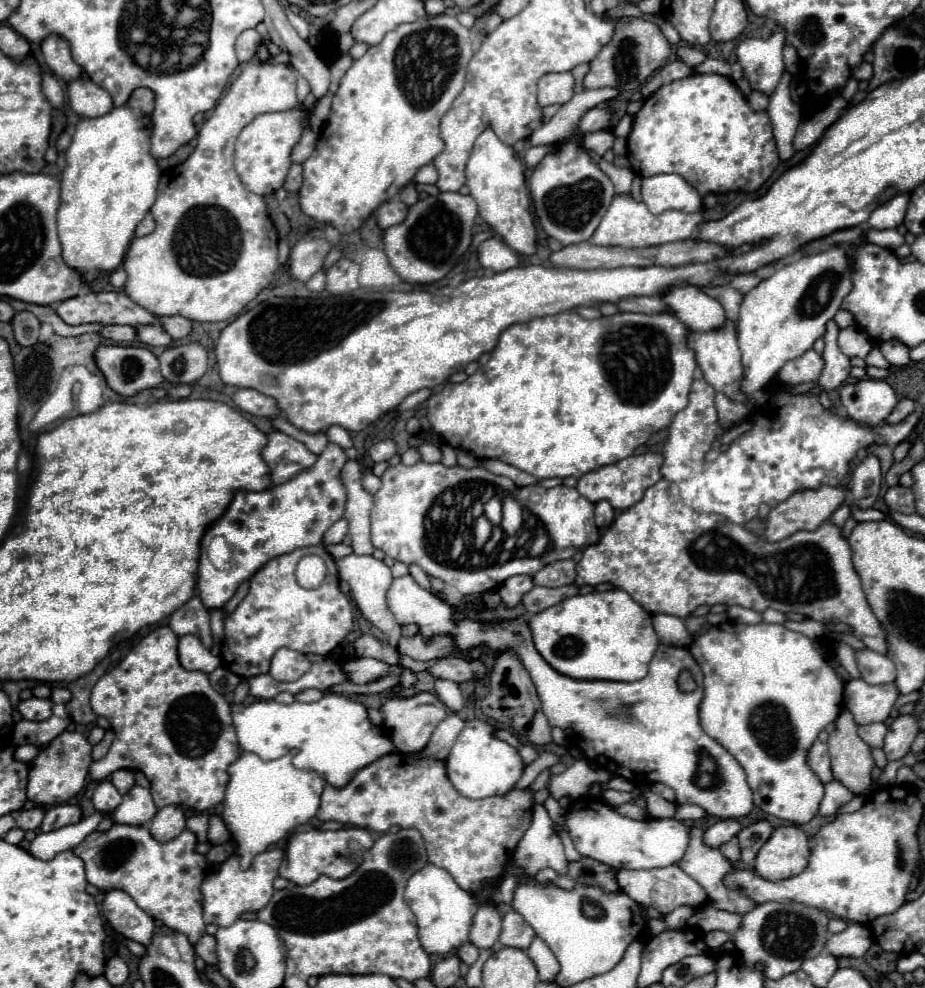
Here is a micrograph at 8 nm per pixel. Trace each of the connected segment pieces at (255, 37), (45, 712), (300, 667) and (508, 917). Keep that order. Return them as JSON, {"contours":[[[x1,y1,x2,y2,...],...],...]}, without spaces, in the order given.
{"contours":[[[254,29,244,31,244,33,238,37,238,41,236,41,236,55,238,55,238,59,240,59,242,63,250,61,250,59,256,55,260,43,262,43,262,37,258,35,258,31,254,31]],[[30,697,26,701,20,701,18,711,28,721,44,721,44,719,48,719,52,715,52,701,50,699]],[[278,649,270,663,270,675,276,681,296,681,310,669,310,661,304,653,292,649]],[[508,911,502,919,500,941,532,941,536,937,534,929,516,911]]]}

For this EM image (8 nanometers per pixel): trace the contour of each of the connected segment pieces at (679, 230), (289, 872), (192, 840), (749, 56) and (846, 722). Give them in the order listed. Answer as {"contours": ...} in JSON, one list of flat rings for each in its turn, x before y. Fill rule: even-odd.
{"contours":[[[630,193,628,195,614,195,608,213,600,221,598,229,594,231,590,243,594,245,620,245,620,247,650,247,650,245,662,245,670,241,684,241,688,237,694,237,698,223,702,221,704,209,696,213,680,213,680,211,664,211,660,215,654,215,648,211,644,201,636,201]],[[344,827,338,831,310,829,294,833,286,847,286,859,280,867,280,877,296,885,310,885,320,875,328,875,332,879,344,879,360,867,362,855,372,847,372,843,374,843,372,835,362,827]],[[112,825,106,833,94,831,72,851,84,861,88,883,98,889,122,889,150,917,162,921,170,929,184,933,192,945,204,935,200,883,206,873,206,857,196,851,196,835,182,831,168,843,158,843,142,825]],[[784,29,774,33,770,39,744,39,738,49,736,57,744,69,744,77,748,79,754,91,764,95,772,95,782,73,782,47,786,41]],[[842,711,836,719,836,729,828,739,834,779,852,793,866,797,872,791,874,759,870,747,858,737,858,725,850,711]]]}

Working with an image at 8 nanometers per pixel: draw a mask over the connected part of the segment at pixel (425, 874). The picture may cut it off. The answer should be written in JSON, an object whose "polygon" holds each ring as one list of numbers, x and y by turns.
{"polygon":[[430,863,410,877,406,887,406,903,418,919,418,937,424,951,440,955,446,955,448,951,468,943,472,917,480,905,480,901,476,901,474,895,466,893,456,885,448,871]]}

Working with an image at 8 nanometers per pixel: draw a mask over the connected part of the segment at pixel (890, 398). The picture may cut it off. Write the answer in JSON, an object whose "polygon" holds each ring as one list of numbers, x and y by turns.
{"polygon":[[862,379,848,383,840,391,842,407,858,423,880,425,898,403,894,389,880,379]]}

